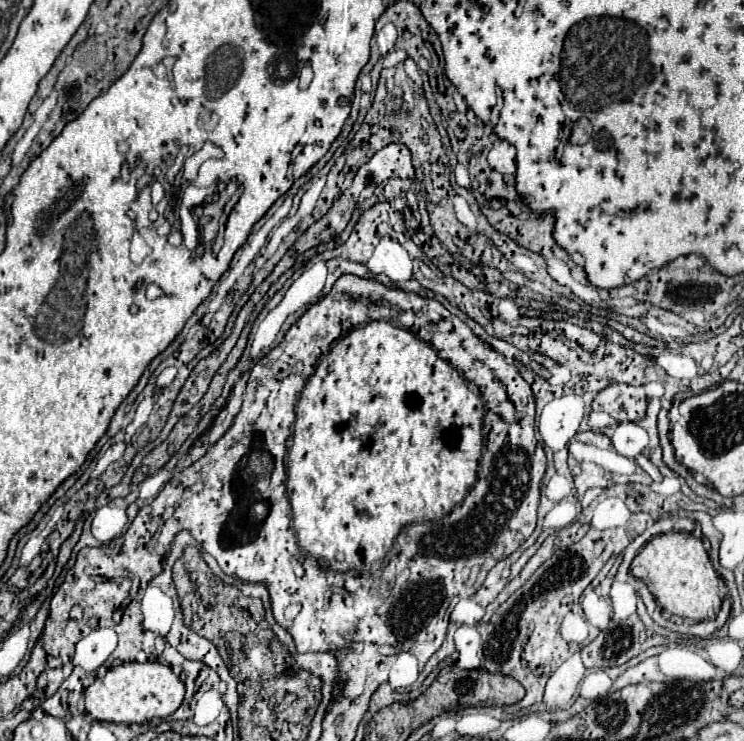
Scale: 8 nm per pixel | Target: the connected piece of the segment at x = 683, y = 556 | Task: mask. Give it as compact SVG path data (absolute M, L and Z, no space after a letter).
M664 533L652 537L642 551L634 557L630 565L630 573L644 581L656 601L670 611L672 615L680 615L692 621L714 619L720 611L720 595L718 595L718 575L708 559L702 539L692 537L690 533Z

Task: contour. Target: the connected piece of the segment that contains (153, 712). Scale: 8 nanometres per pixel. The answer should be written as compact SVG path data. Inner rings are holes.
M158 661L146 663L122 663L116 669L108 669L104 677L98 677L86 691L86 713L96 721L110 723L144 723L152 717L172 715L184 699L184 683L172 673L168 665Z

